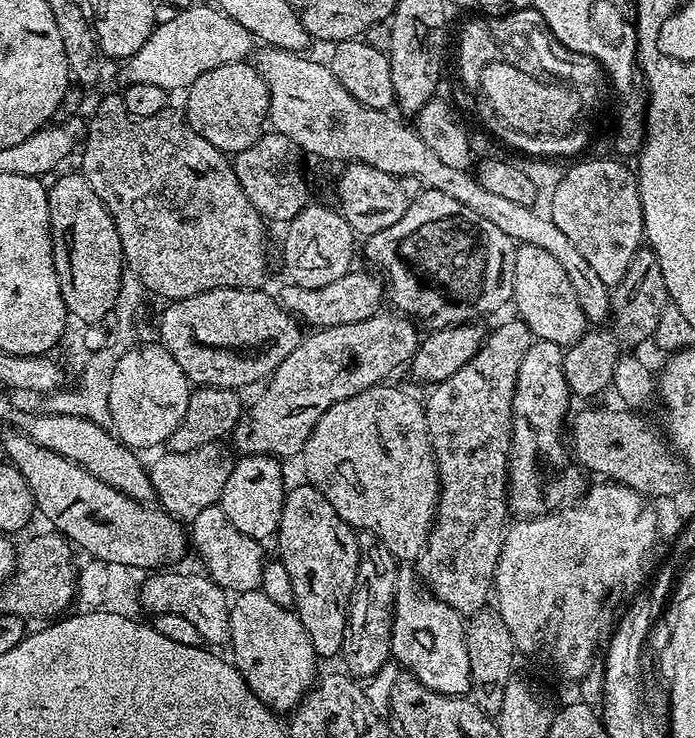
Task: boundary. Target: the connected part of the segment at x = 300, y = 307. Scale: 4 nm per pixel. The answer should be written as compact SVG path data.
M353 270L342 278L338 278L338 282L330 282L330 286L321 288L300 288L288 282L285 283L285 288L278 292L278 300L293 316L303 318L305 321L308 319L313 329L362 322L375 312L381 311L383 304L380 303L383 300L385 303L386 300L385 281L375 271L372 272Z

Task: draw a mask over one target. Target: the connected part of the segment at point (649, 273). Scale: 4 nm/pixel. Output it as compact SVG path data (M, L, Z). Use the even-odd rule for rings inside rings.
M647 246L640 247L634 258L630 258L630 266L626 270L626 275L622 277L622 282L618 282L611 289L611 294L612 332L608 326L600 326L585 332L578 343L567 345L564 354L564 373L573 397L596 396L604 387L607 389L611 385L614 366L618 366L622 355L620 347L623 344L640 344L643 340L648 342L653 339L663 311L670 304L666 278L662 278L658 254L654 254Z

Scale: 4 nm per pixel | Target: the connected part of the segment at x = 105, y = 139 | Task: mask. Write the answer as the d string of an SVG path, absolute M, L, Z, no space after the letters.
M119 95L108 96L97 106L88 133L82 136L78 168L90 182L90 190L98 194L112 215L122 242L124 263L138 274L151 295L153 292L161 296L164 302L219 288L260 288L268 272L268 252L264 249L266 221L246 198L229 153L210 146L202 134L189 126L183 111L172 111L165 110L151 118L134 118L124 109Z

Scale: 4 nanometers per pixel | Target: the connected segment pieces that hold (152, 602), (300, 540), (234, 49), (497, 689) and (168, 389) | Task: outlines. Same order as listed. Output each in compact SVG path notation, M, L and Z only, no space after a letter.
M160 570L150 575L141 588L140 605L144 610L148 610L151 615L158 613L162 614L181 614L196 630L198 630L201 639L211 647L219 648L218 646L227 645L230 642L230 622L229 614L231 612L231 601L229 595L224 588L218 586L213 580L202 572L198 574L192 572L164 572L168 570Z
M301 482L297 488L289 487L284 494L284 505L282 506L282 518L280 525L274 537L274 543L280 547L278 559L286 566L286 574L290 574L290 586L294 590L294 611L300 617L302 626L306 626L306 634L310 634L310 642L314 646L317 657L341 655L344 647L344 636L348 633L348 609L352 603L352 593L356 590L356 575L358 574L358 566L360 565L360 551L358 550L358 542L356 541L357 533L342 518L338 518L338 510L334 510L334 506L330 506L330 502L326 502L326 498L313 484Z
M192 2L188 7L179 9L173 20L156 25L142 49L129 56L119 67L121 69L116 78L124 88L133 83L149 82L169 92L183 91L202 74L218 66L245 61L255 46L256 39L252 32L217 7Z
M485 606L467 617L464 637L466 650L470 654L471 699L483 712L496 714L502 706L507 684L514 678L512 667L518 659L514 638L499 611L492 606Z
M158 342L126 351L111 365L108 377L108 405L111 427L125 445L133 450L152 448L167 443L186 414L192 393L191 383L178 362Z

